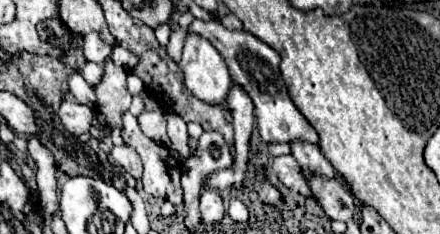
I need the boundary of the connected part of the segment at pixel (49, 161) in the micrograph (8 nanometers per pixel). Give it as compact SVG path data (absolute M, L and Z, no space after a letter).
M33 136L29 140L29 156L37 164L37 184L39 184L39 206L45 214L53 214L57 210L57 166L53 154Z

